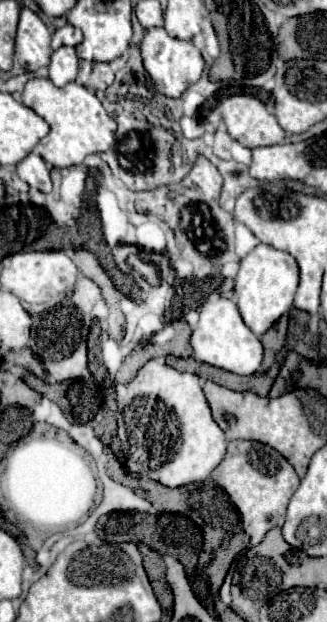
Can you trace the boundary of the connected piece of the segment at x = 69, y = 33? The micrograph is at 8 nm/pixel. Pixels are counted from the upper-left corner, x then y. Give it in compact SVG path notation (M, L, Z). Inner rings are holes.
M65 25L65 27L61 27L61 29L57 29L55 31L55 35L53 35L53 49L59 49L59 47L63 47L63 45L71 45L71 47L75 47L75 45L79 45L83 41L83 33L77 29L77 27L73 27L73 25Z

